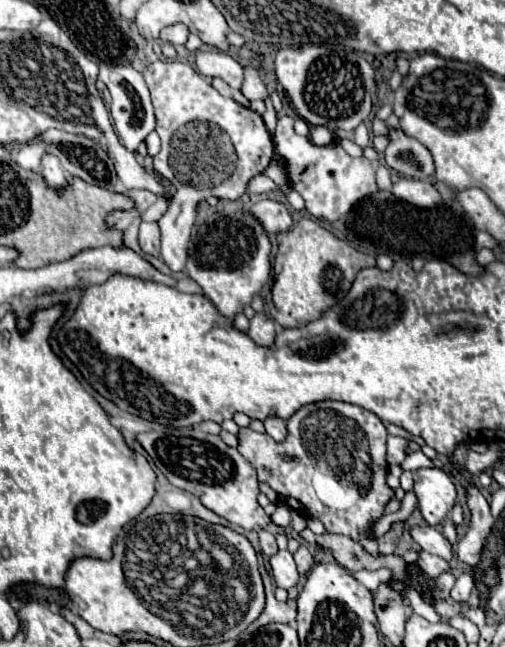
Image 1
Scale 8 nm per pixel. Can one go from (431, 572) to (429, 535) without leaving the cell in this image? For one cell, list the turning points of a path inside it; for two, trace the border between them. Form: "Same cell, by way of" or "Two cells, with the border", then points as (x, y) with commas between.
Two cells, with the border (421, 549), (425, 550), (425, 552), (428, 552), (429, 554), (440, 556), (441, 558), (443, 558), (444, 561), (447, 561), (449, 563)

